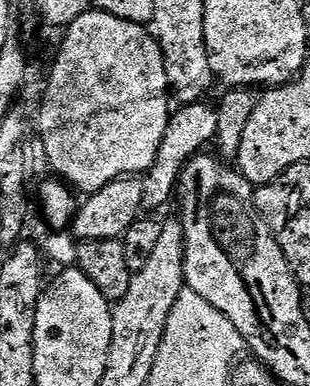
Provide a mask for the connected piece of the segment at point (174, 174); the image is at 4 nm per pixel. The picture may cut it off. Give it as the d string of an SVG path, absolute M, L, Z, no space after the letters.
M206 100L195 101L191 105L179 105L170 114L165 139L161 139L161 147L157 151L157 157L153 167L142 174L141 186L143 188L144 210L163 209L167 204L172 204L177 193L179 184L179 173L183 166L196 156L206 145L210 146L217 131L218 108L214 104L207 105Z

